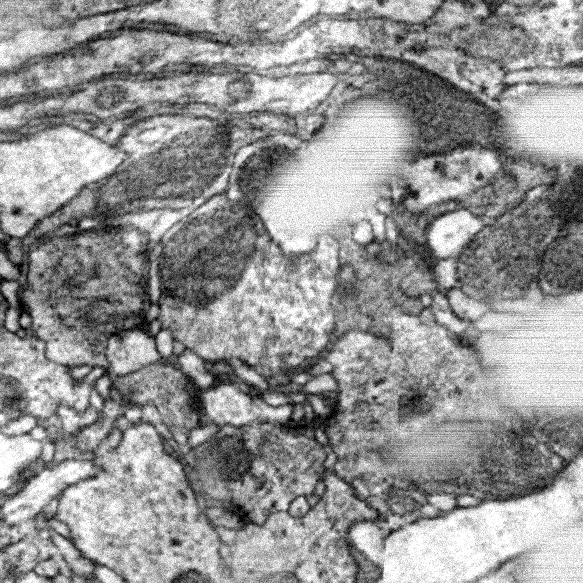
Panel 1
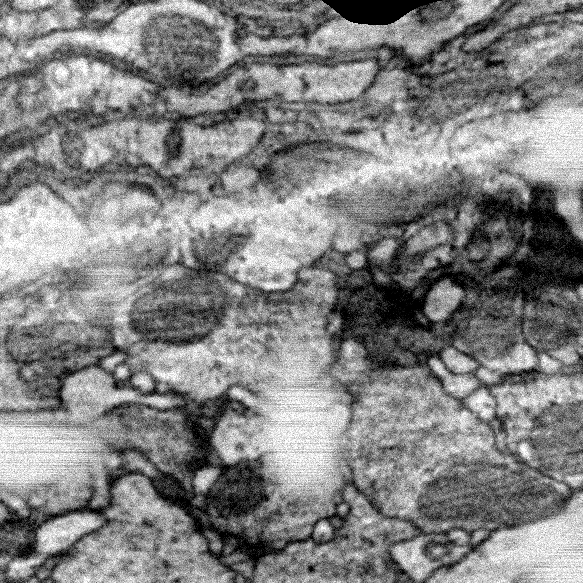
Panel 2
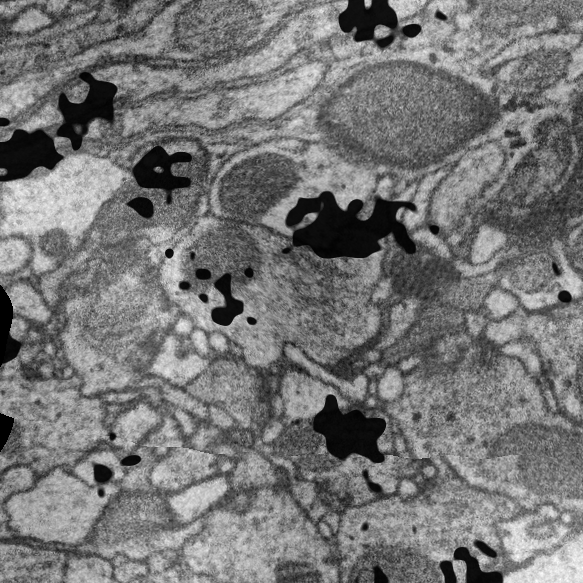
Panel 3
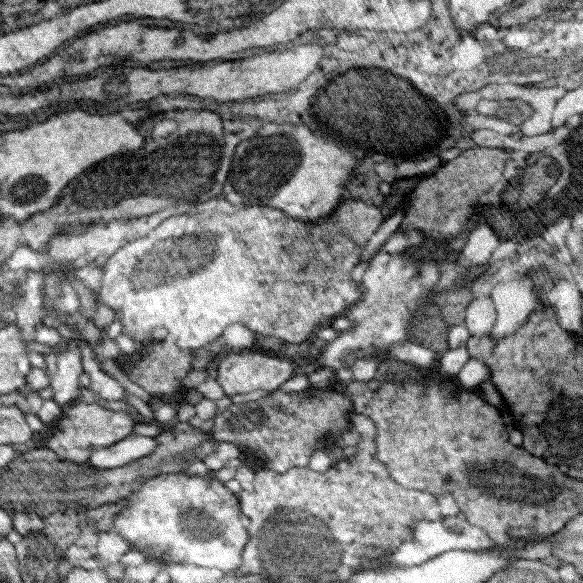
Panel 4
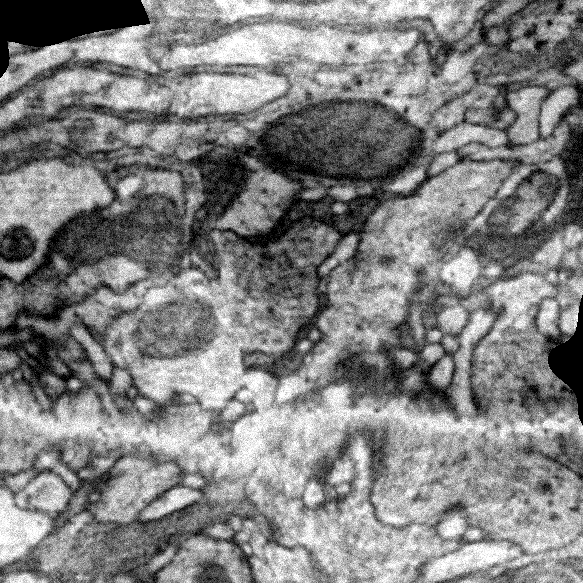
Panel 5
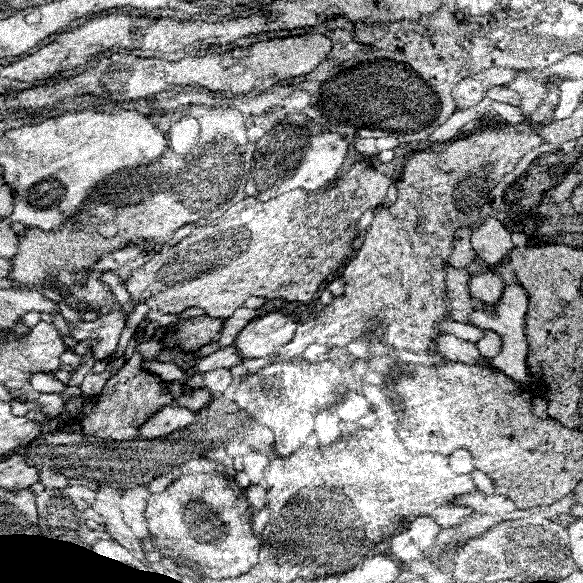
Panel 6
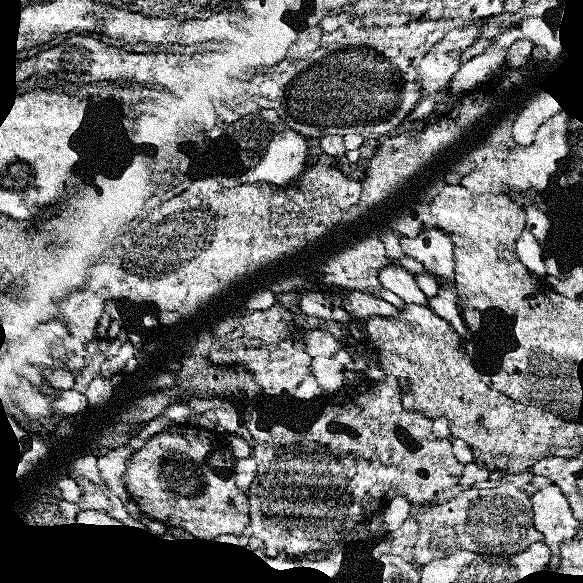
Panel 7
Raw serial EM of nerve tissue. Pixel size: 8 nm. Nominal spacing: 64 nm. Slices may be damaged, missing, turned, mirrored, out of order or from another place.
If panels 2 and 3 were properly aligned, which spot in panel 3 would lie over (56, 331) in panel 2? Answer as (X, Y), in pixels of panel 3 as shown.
(127, 305)

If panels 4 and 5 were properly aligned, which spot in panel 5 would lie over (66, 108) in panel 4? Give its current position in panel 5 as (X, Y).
(35, 150)

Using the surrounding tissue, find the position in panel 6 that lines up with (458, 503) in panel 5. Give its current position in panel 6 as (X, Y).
(469, 450)

